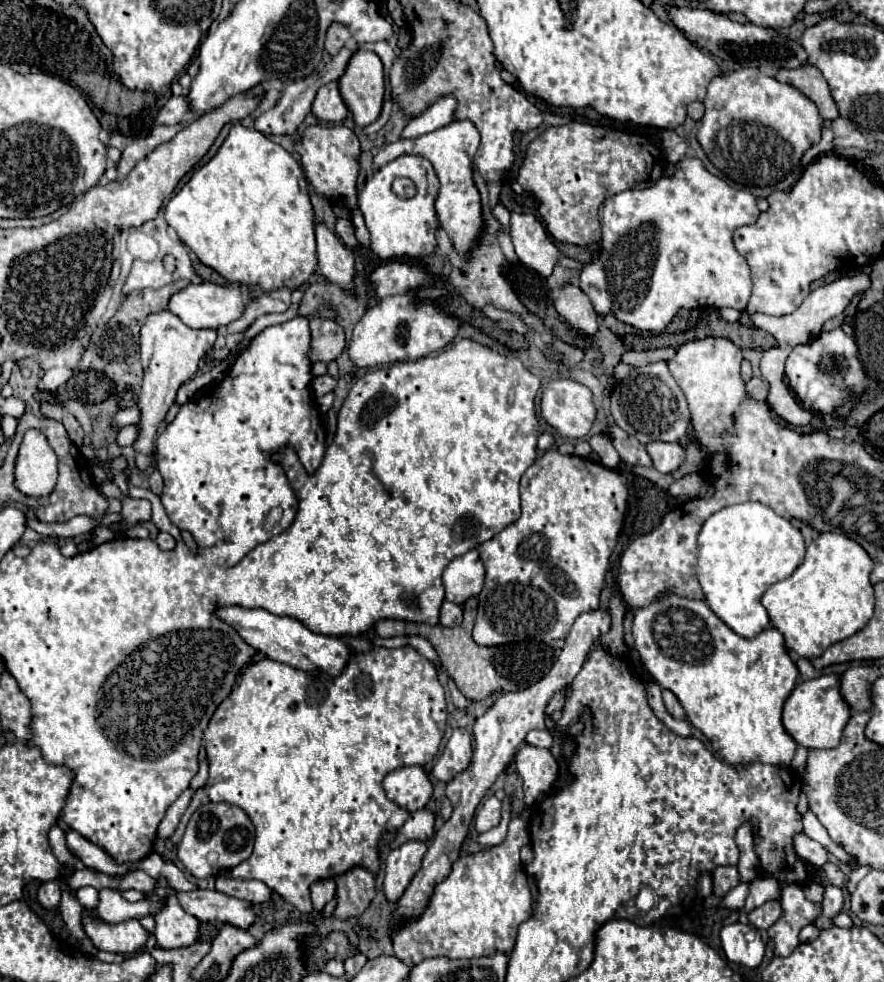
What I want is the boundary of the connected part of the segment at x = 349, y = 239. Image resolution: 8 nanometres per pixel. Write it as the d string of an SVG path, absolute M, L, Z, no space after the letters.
M337 217L335 233L343 239L343 243L345 243L347 247L351 247L351 249L357 247L357 239L355 239L355 235L353 235L353 225L351 225L349 219L345 219L345 217Z

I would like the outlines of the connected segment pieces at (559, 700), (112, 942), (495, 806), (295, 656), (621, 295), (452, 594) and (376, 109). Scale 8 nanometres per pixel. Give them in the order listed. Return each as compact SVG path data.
M567 689L557 691L557 693L551 697L551 701L549 701L549 705L547 705L547 715L563 709L563 705L565 705L565 695L567 695Z
M83 911L83 929L97 949L121 953L123 957L133 957L139 949L145 947L149 937L147 929L143 929L143 925L137 919L109 925L89 919L89 911Z
M489 797L489 799L485 799L479 805L479 809L475 813L475 829L477 829L477 833L489 831L491 827L499 825L499 821L501 821L501 807L503 807L503 803L497 797Z
M221 607L217 611L217 615L225 623L235 627L237 633L249 645L253 645L259 653L267 655L273 661L291 665L291 667L301 669L301 671L325 671L331 677L339 677L341 671L345 669L347 661L353 655L351 647L345 641L341 641L339 637L313 633L299 619L279 617L279 615L273 615L265 609L243 609L243 607Z
M681 159L671 177L661 177L653 187L627 189L603 201L599 209L603 237L601 257L589 263L579 275L579 287L591 297L599 315L609 311L623 323L641 331L663 333L679 309L733 307L745 311L751 297L751 275L745 257L733 245L735 229L751 225L759 217L755 197L747 189L733 189L711 175L701 161Z
M477 549L467 551L461 557L455 557L443 571L445 599L457 605L463 605L469 597L479 595L485 583L485 567L479 559Z
M355 51L345 75L339 79L341 95L353 113L355 125L373 123L383 107L385 75L383 63L373 51Z

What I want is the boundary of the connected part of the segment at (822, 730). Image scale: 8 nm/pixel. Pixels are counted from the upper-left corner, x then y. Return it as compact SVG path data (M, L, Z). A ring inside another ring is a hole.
M837 673L821 675L803 681L795 687L783 709L783 725L789 735L807 749L833 749L841 741L843 729L851 717L851 707L841 695L841 681Z

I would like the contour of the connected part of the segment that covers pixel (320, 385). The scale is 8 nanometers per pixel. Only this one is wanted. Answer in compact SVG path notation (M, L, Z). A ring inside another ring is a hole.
M321 375L321 377L315 377L315 379L311 381L311 389L313 389L315 397L323 397L325 393L333 391L335 385L337 385L337 381L335 381L331 375Z

